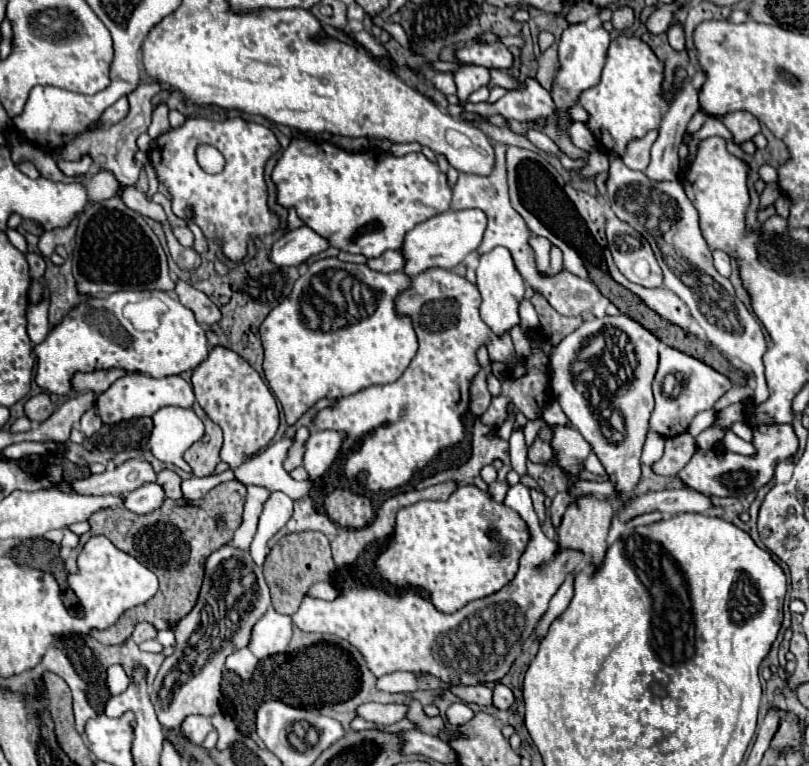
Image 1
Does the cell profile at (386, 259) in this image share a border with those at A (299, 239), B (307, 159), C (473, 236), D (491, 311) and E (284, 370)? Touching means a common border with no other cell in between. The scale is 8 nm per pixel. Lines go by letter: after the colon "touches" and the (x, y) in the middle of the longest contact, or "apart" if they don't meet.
A: apart
B: touches (385, 252)
C: touches (404, 259)
D: apart
E: touches (382, 272)

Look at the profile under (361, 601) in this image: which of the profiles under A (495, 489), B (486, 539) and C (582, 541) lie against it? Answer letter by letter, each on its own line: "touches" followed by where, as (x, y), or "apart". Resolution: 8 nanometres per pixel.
A: touches (505, 494)
B: touches (511, 578)
C: touches (569, 549)

